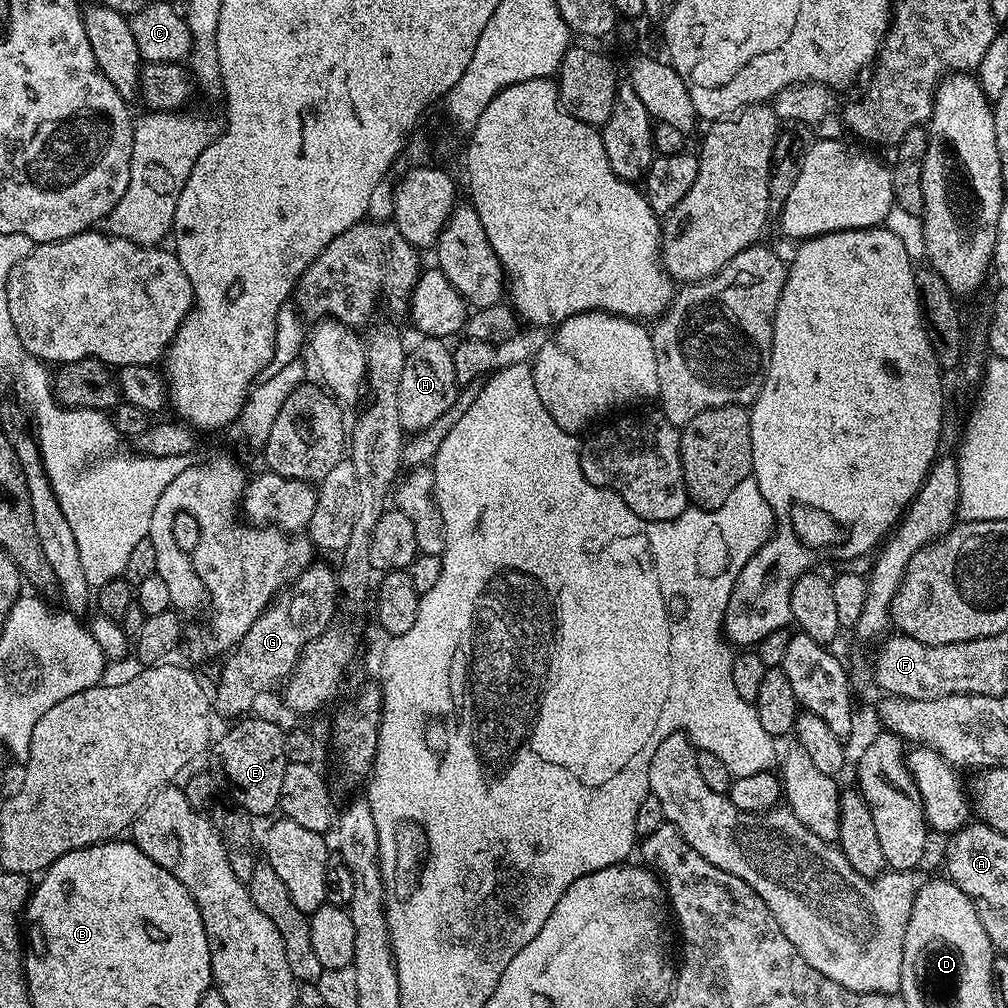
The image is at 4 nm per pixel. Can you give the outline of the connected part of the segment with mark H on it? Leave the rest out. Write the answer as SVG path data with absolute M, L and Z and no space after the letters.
M424 338L419 342L421 344L404 357L402 382L398 386L400 425L408 434L425 432L434 426L434 422L453 406L458 391L452 348L444 345L447 343L440 338Z

